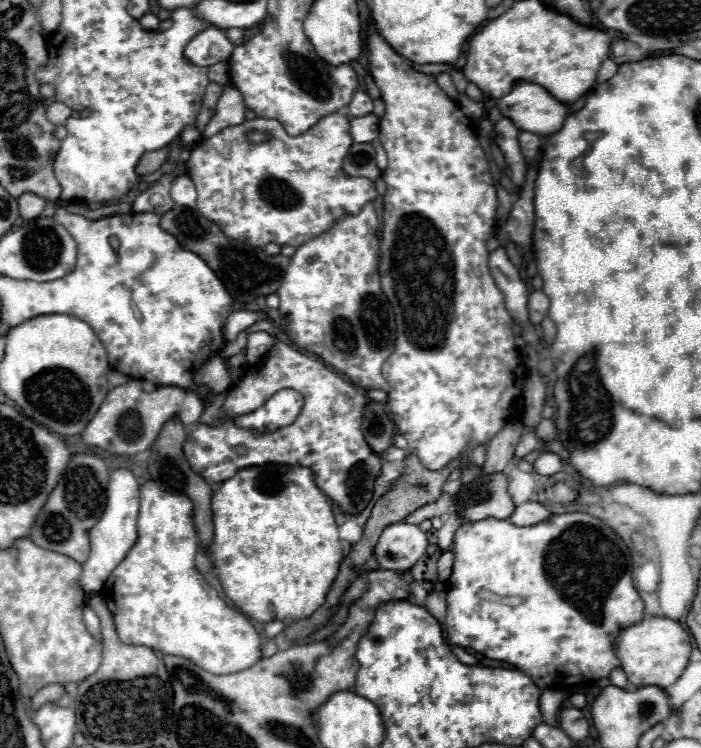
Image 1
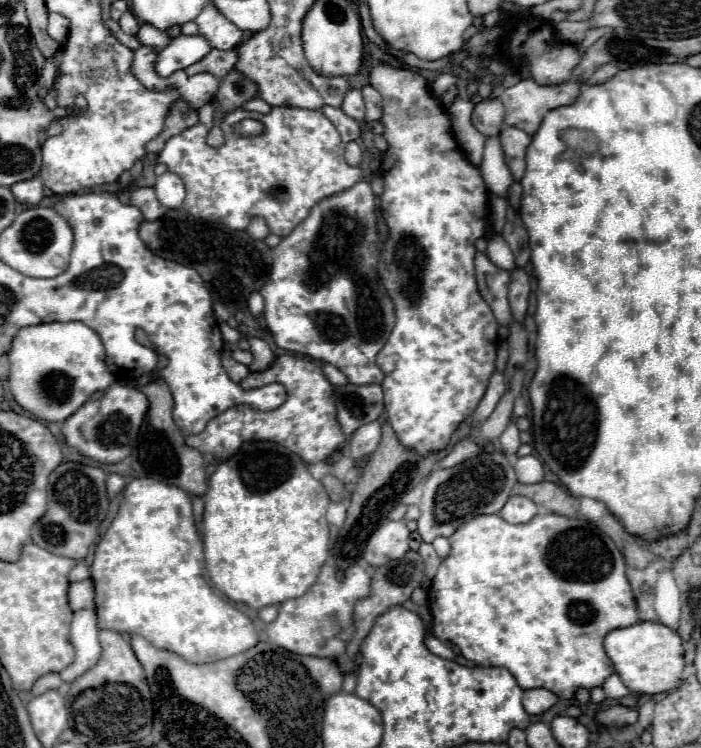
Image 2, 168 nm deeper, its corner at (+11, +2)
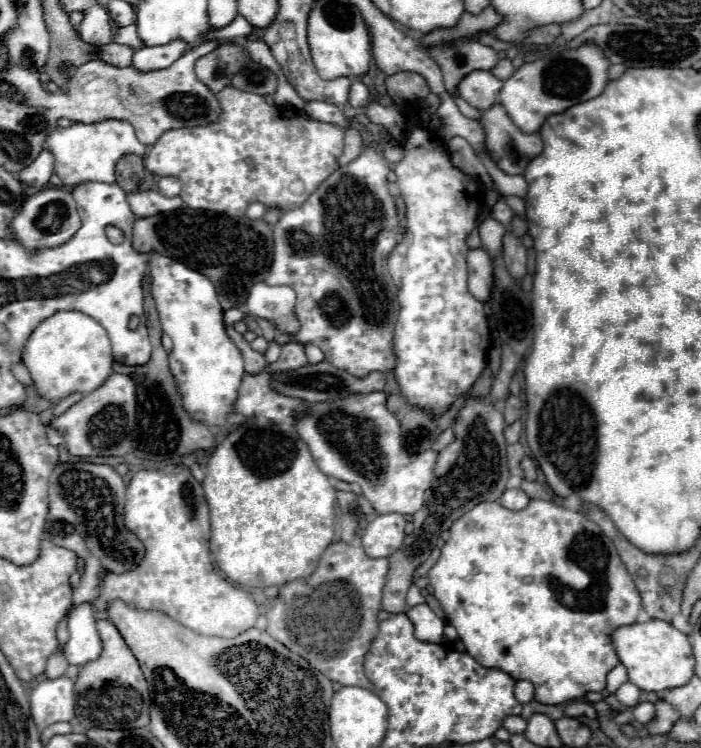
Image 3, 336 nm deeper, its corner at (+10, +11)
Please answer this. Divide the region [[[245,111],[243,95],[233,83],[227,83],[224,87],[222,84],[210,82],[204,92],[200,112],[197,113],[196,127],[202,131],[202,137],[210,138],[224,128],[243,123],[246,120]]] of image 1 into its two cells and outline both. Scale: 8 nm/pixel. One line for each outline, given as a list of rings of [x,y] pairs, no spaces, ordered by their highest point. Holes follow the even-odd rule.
[[[215,82],[208,84],[202,98],[200,112],[197,113],[196,127],[199,131],[205,129],[207,122],[209,122],[213,113],[215,113],[215,106],[217,106],[217,101],[221,97],[223,89],[224,86],[222,84],[216,84]]]
[[[227,83],[215,106],[215,113],[202,130],[202,137],[210,138],[224,128],[241,124],[246,120],[246,104],[241,92],[233,83]]]

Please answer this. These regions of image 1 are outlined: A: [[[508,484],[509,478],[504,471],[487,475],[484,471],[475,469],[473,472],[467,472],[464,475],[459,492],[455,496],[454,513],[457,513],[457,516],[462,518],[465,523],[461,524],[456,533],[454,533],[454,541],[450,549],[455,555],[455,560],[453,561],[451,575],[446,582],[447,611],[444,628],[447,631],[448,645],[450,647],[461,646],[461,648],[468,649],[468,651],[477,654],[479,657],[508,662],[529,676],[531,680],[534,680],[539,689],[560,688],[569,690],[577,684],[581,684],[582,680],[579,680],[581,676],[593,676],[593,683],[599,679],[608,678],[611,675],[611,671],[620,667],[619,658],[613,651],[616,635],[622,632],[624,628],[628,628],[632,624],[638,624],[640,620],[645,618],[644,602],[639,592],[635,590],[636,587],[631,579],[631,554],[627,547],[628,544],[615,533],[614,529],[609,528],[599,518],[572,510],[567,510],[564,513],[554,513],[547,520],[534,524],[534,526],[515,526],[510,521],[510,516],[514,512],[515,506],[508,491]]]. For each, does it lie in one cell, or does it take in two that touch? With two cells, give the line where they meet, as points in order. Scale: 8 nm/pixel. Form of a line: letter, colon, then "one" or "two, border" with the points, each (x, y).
A: two, border (509, 519), (485, 517), (477, 521), (465, 522)

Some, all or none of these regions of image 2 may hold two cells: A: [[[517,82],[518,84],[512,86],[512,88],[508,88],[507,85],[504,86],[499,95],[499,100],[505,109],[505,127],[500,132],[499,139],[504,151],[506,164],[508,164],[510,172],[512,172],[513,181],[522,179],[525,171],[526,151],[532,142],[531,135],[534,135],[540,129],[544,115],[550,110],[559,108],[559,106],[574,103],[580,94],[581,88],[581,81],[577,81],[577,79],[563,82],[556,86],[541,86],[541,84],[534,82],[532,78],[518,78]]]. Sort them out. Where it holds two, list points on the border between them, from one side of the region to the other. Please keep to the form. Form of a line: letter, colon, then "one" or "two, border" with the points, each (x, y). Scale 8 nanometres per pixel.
A: two, border (505, 125), (513, 125), (523, 129), (530, 135)

